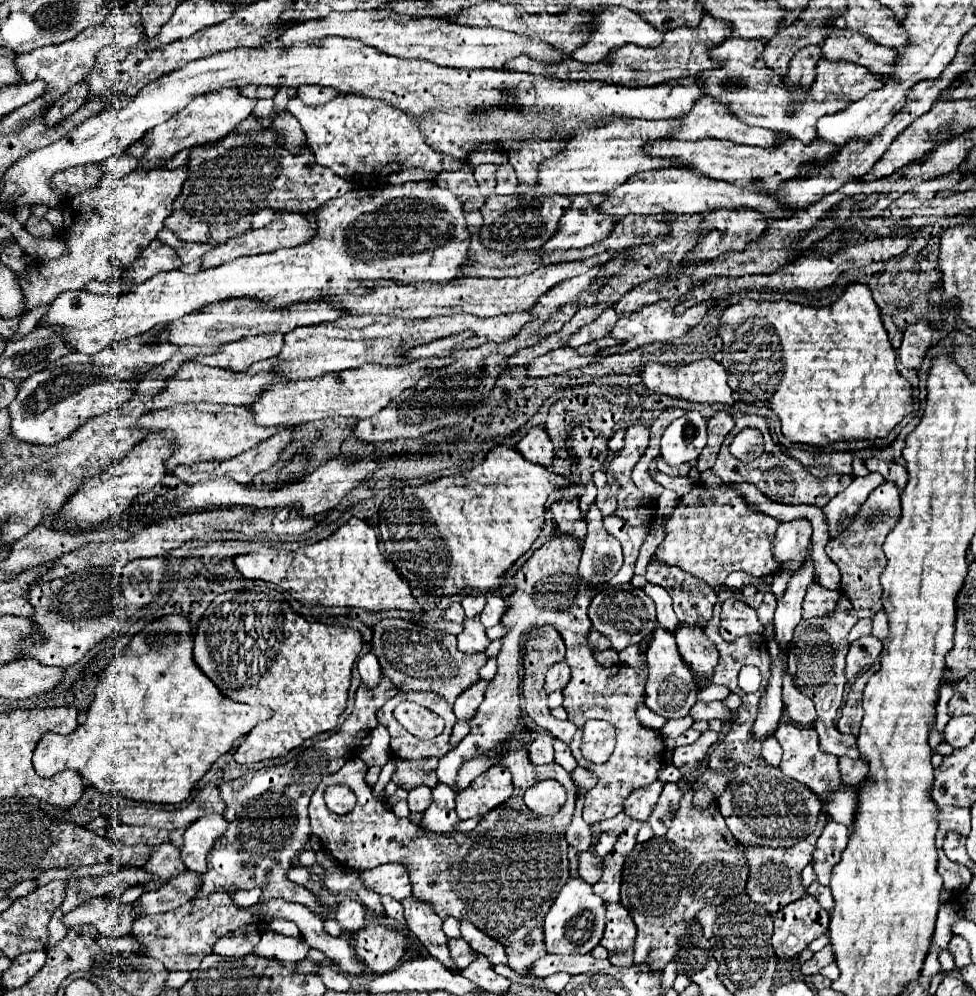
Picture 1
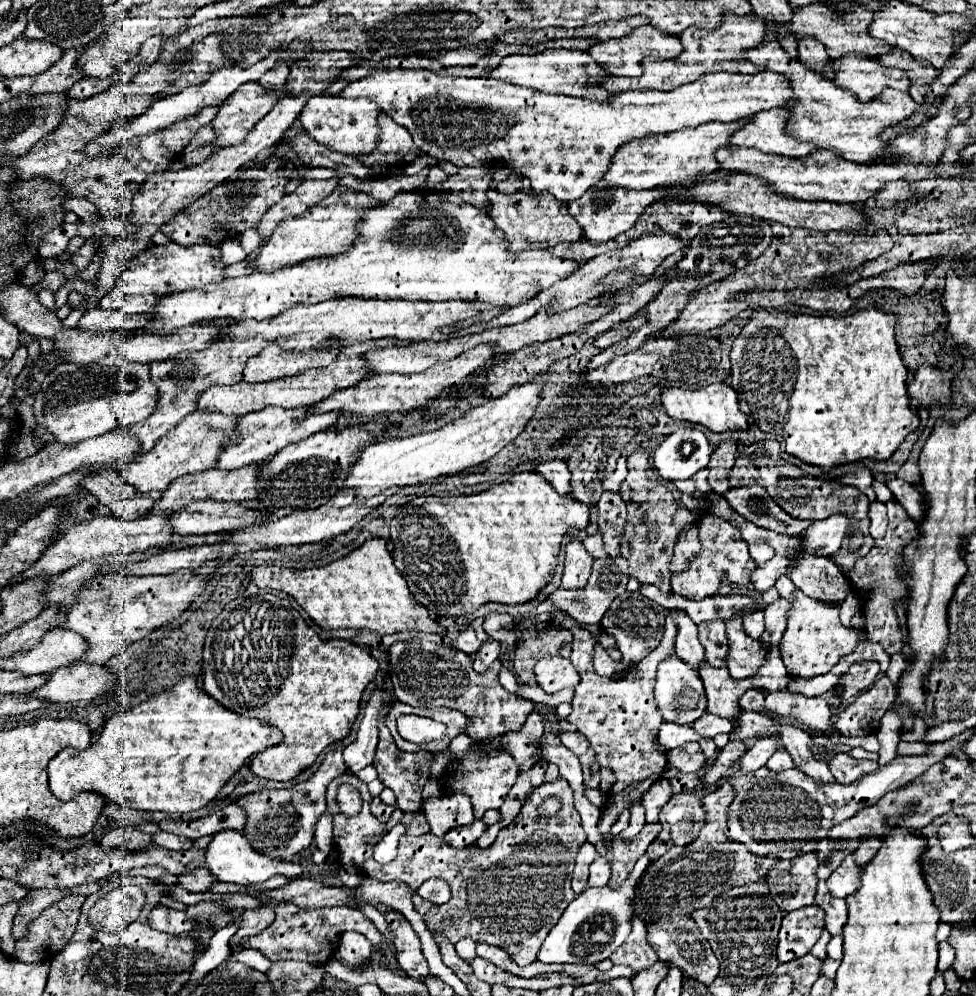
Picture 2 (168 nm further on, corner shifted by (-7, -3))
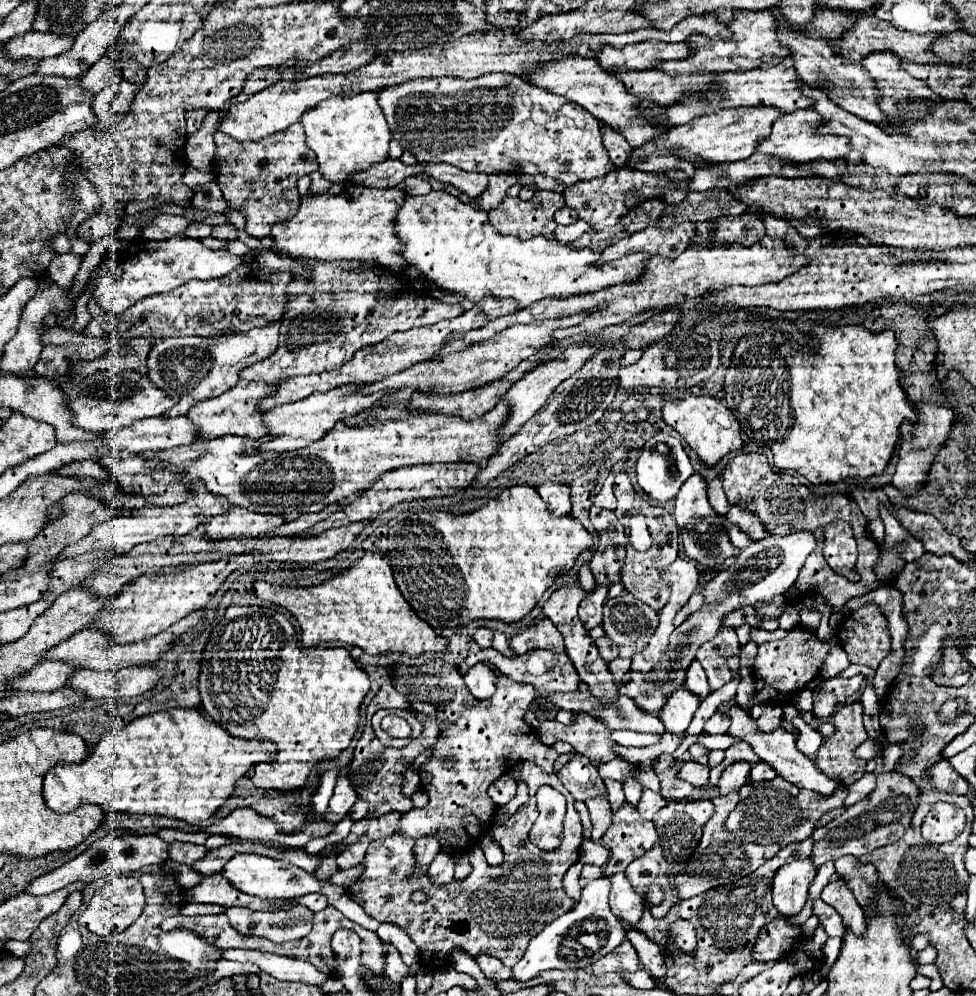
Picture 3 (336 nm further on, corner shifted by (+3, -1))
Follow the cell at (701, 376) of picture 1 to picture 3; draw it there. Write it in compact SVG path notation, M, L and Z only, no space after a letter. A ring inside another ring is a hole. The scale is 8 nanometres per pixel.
M689 394L679 402L665 402L663 420L667 422L667 426L675 428L681 434L681 438L693 448L693 452L697 452L699 460L705 466L715 466L723 456L743 446L739 422L733 418L731 410L713 396Z

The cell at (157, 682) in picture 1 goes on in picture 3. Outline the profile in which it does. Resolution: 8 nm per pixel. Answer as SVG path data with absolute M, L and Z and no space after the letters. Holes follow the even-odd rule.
M165 710L133 720L121 732L105 734L99 744L93 748L87 760L81 764L53 766L43 784L43 796L47 806L57 814L69 814L83 804L101 806L109 812L127 812L127 814L157 814L167 818L185 820L191 826L211 818L223 802L233 794L235 782L247 776L249 768L259 762L273 762L277 748L273 742L259 740L241 740L229 736L221 726L209 722L197 710Z

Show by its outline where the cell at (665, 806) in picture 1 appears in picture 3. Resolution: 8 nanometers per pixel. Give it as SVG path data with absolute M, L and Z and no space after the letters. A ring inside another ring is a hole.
M697 800L697 802L669 802L663 810L659 810L655 814L655 828L659 834L659 840L653 844L651 850L647 850L643 856L639 856L637 860L631 862L631 866L625 870L625 876L629 878L631 886L645 896L645 886L647 884L661 884L665 890L665 900L661 906L653 906L651 908L651 916L653 918L663 918L673 904L677 904L677 896L675 896L675 886L671 886L669 878L677 876L681 872L685 872L685 862L691 858L691 854L695 852L701 834L703 834L703 826L705 822L709 822L709 818L713 816L713 802L711 800Z

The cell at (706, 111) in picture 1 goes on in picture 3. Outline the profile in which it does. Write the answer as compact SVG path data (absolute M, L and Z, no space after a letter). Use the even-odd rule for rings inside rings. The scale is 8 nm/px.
M797 110L791 114L781 116L773 124L773 132L769 138L765 138L757 150L765 154L779 154L785 158L791 158L795 162L829 162L833 158L847 158L849 154L849 138L845 136L825 136L819 134L819 126L823 126L827 120L821 118L815 110Z

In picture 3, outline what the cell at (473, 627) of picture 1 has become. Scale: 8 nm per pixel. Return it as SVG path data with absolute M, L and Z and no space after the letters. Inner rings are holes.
M475 664L465 674L465 684L473 694L473 698L487 700L495 692L495 672L487 664Z

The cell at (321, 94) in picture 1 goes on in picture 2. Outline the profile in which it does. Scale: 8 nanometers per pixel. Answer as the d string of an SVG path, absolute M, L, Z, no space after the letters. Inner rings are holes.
M311 96L307 108L303 108L299 120L303 128L321 144L351 156L369 154L375 150L375 142L379 138L377 130L377 114L379 106L367 98L341 98L341 96Z

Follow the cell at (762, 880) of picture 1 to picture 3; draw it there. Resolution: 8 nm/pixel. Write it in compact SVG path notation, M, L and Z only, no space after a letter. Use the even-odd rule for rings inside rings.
M793 860L777 870L773 878L773 904L785 916L795 916L807 902L809 886L817 870L811 860Z

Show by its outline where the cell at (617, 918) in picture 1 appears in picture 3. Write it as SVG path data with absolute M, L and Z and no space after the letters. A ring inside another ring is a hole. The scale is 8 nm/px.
M625 940L617 950L609 952L605 958L597 960L593 964L593 974L603 976L607 972L637 972L639 970L639 958L635 954L635 948L629 940Z

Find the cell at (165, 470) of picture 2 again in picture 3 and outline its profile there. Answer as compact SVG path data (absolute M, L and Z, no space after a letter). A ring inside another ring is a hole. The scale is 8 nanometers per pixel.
M239 380L239 384L233 386L231 390L227 390L225 394L195 404L187 416L189 416L189 420L191 420L193 424L197 424L201 438L217 438L217 436L233 434L233 436L247 436L247 438L259 440L259 438L263 438L265 434L269 434L269 428L265 426L265 422L263 422L263 418L261 418L261 414L263 414L265 410L261 410L261 408L257 406L257 402L259 402L261 398L267 398L269 394L273 394L273 390L277 390L277 384Z

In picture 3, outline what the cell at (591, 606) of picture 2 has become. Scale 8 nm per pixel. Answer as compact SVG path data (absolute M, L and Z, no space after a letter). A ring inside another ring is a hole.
M595 588L591 594L587 594L581 600L579 606L579 620L585 626L585 630L589 632L591 628L599 626L603 620L603 602L607 598L607 588Z

